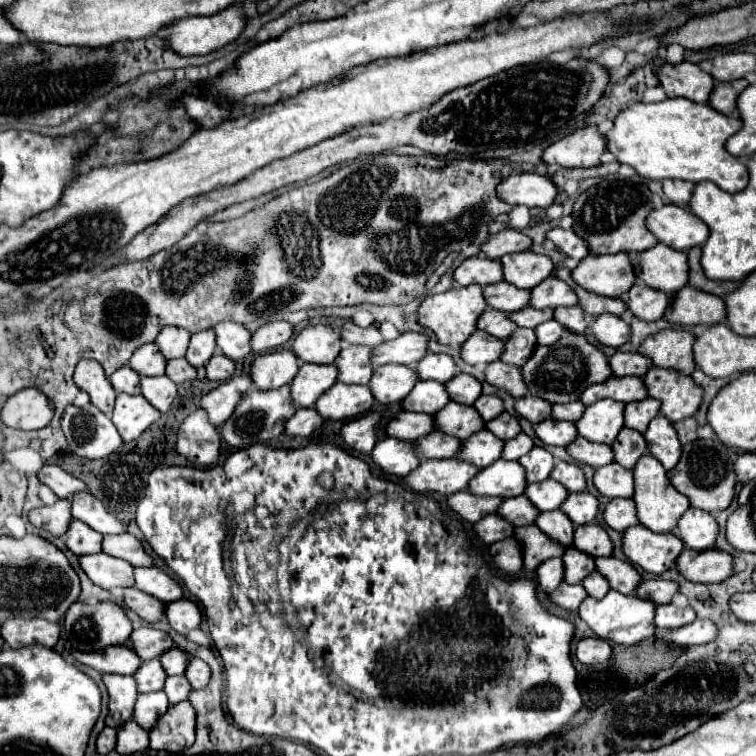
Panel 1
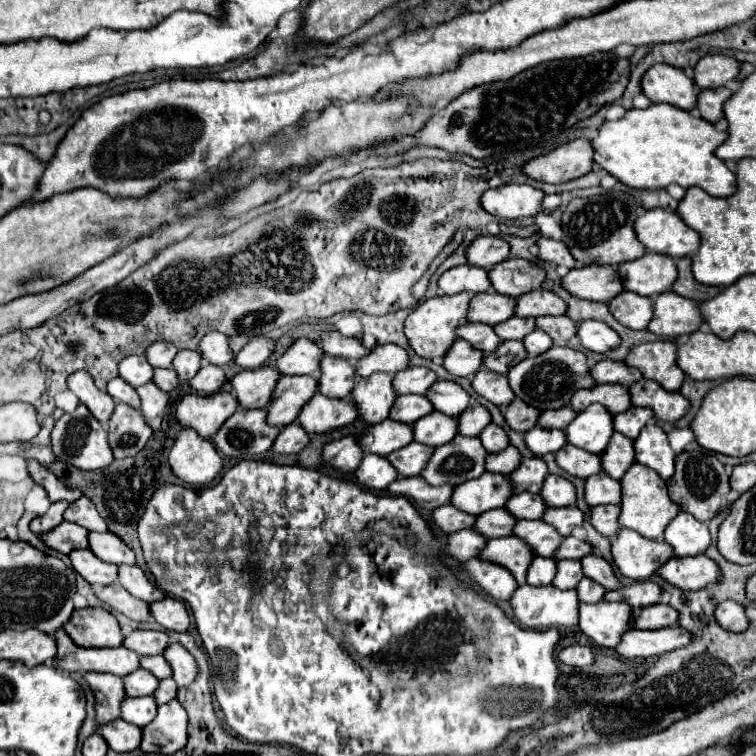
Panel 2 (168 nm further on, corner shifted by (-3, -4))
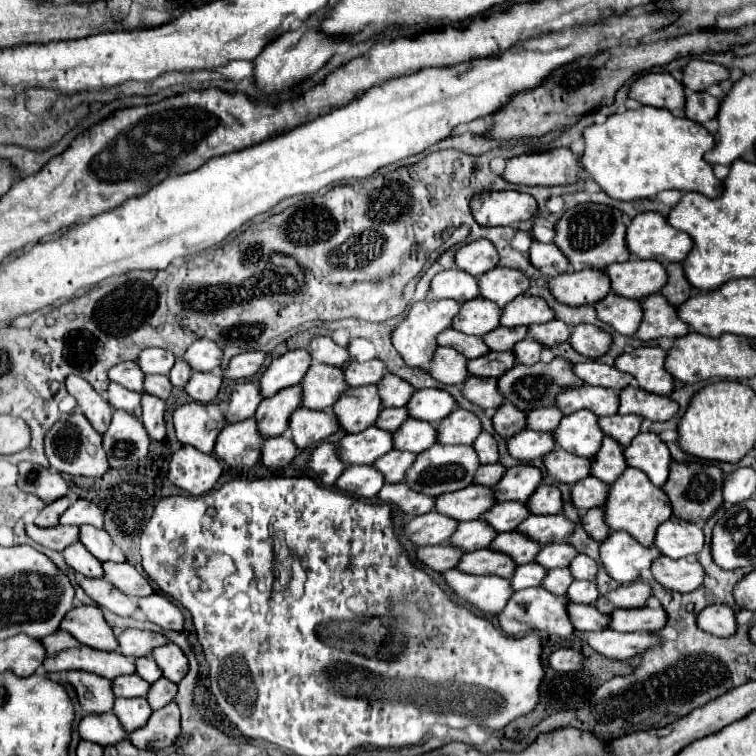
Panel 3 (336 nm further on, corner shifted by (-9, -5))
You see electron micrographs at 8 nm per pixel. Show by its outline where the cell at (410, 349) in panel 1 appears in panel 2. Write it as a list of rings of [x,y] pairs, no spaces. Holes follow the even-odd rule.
[[[380,345],[376,349],[372,349],[366,357],[362,357],[356,363],[356,373],[360,377],[370,377],[376,371],[382,373],[398,373],[408,369],[408,353],[406,349],[398,347],[398,345]]]

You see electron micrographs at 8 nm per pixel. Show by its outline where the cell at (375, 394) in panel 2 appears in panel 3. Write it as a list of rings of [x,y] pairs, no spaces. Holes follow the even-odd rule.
[[[360,386],[348,388],[340,394],[338,402],[334,402],[332,412],[336,422],[348,434],[358,434],[370,426],[374,426],[382,406],[378,402],[376,386]]]

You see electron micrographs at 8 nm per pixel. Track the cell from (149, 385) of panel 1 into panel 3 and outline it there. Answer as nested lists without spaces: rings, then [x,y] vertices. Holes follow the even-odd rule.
[[[142,394],[142,424],[152,440],[164,440],[164,400]]]

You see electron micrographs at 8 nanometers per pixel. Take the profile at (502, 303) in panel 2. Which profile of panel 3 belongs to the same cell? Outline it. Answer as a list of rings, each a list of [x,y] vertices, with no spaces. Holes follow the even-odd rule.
[[[484,298],[462,302],[460,312],[456,314],[450,328],[470,336],[484,336],[500,326],[500,310],[502,308],[494,306],[494,302],[486,302]]]

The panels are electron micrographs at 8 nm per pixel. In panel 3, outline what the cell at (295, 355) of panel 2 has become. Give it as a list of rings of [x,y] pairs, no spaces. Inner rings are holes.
[[[290,350],[280,358],[274,358],[258,380],[260,394],[264,398],[270,398],[278,390],[298,384],[302,380],[302,374],[306,374],[306,366],[310,364],[312,358],[310,354],[306,354],[306,350]]]

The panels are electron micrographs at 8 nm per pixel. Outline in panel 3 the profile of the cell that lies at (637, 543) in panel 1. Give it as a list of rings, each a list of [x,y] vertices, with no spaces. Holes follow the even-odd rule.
[[[612,532],[600,544],[600,564],[604,566],[608,576],[612,580],[616,580],[618,584],[630,584],[630,582],[638,580],[640,578],[640,570],[648,570],[650,562],[654,562],[654,558],[658,558],[658,556],[660,556],[658,550],[638,546],[638,542],[634,542],[634,538],[630,538],[630,534],[626,534],[626,532]]]

